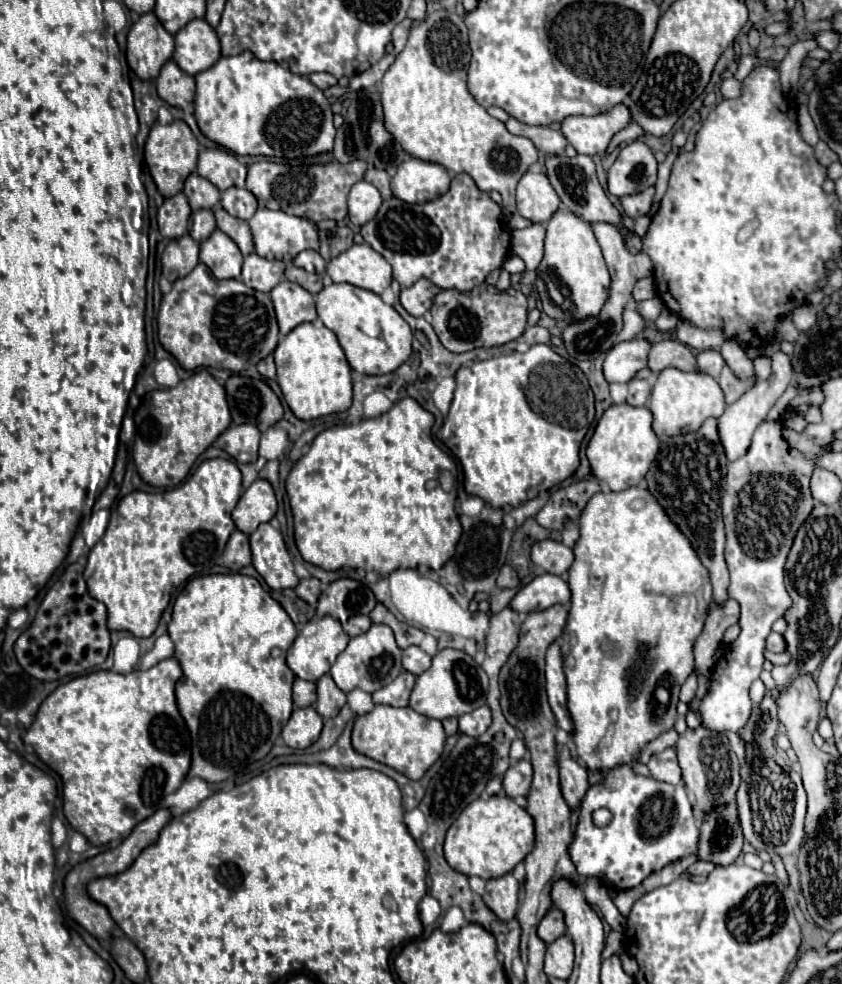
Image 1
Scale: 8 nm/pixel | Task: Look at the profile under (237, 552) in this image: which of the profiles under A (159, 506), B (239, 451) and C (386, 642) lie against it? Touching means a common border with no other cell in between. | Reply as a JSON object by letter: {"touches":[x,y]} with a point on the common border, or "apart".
{"A":{"touches":[225,546]},"B":"apart","C":"apart"}

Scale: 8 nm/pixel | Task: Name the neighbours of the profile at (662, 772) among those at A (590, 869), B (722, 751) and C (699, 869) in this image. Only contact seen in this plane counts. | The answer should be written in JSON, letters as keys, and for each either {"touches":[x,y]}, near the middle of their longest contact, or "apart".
{"A":{"touches":[662,780]},"B":{"touches":[678,764]},"C":"apart"}

